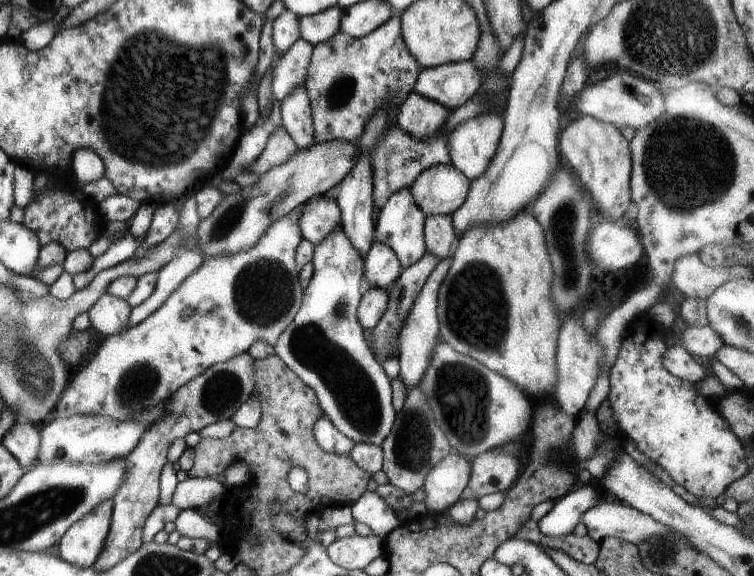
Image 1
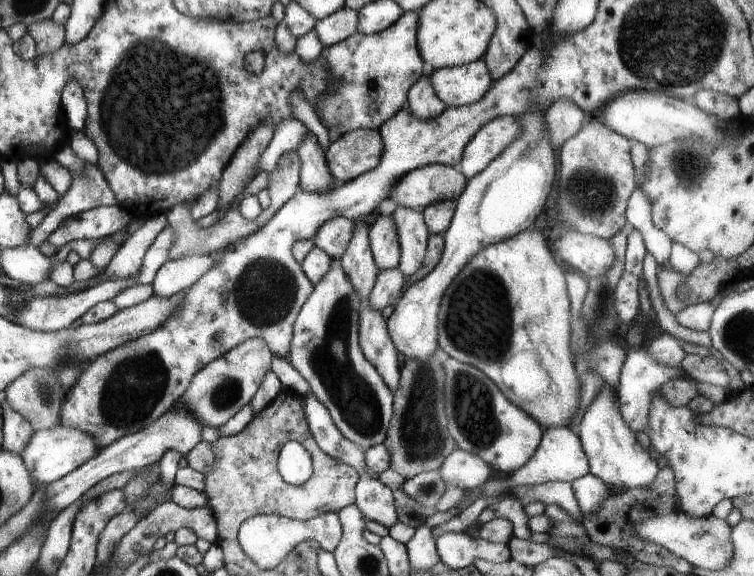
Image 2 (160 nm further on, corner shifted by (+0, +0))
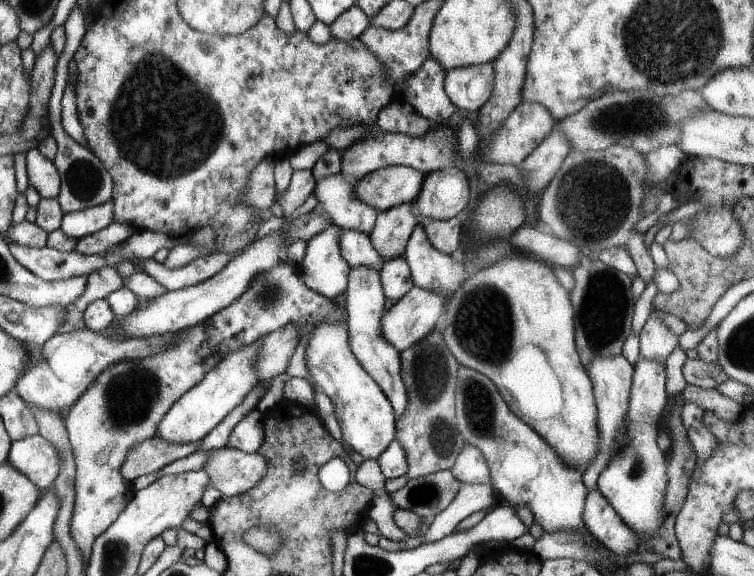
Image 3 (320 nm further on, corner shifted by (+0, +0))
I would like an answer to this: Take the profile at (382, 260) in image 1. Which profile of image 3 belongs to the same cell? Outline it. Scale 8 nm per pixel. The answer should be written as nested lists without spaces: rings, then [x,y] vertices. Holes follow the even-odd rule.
[[[413,202],[377,213],[373,228],[367,236],[383,262],[403,254],[404,246],[418,218]]]

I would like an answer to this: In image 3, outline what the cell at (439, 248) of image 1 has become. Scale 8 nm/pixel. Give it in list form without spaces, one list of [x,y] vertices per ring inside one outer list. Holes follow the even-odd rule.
[[[453,166],[425,174],[413,204],[419,218],[442,221],[455,217],[469,197],[466,174]]]

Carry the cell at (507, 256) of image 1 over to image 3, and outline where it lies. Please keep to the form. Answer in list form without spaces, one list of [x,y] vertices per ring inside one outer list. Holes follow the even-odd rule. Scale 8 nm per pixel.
[[[515,250],[502,259],[497,259],[489,266],[469,271],[470,275],[458,286],[445,302],[445,328],[443,328],[443,340],[449,352],[457,359],[460,366],[469,367],[478,373],[484,374],[501,392],[501,380],[499,370],[501,366],[517,352],[523,344],[535,344],[545,352],[545,358],[551,366],[551,384],[553,376],[559,380],[559,394],[563,396],[561,412],[549,420],[529,420],[520,418],[527,426],[530,426],[559,456],[569,469],[583,472],[594,457],[598,447],[598,428],[596,419],[595,399],[592,393],[592,384],[589,380],[586,368],[580,361],[574,343],[573,309],[566,291],[555,275],[547,268],[544,262],[537,259],[519,255]]]

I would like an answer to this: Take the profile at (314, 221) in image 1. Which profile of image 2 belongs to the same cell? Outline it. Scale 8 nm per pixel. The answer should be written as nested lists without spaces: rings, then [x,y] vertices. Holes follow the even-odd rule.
[[[350,218],[329,219],[315,231],[311,240],[315,247],[320,248],[333,259],[340,259],[348,245],[354,224],[354,219]]]

